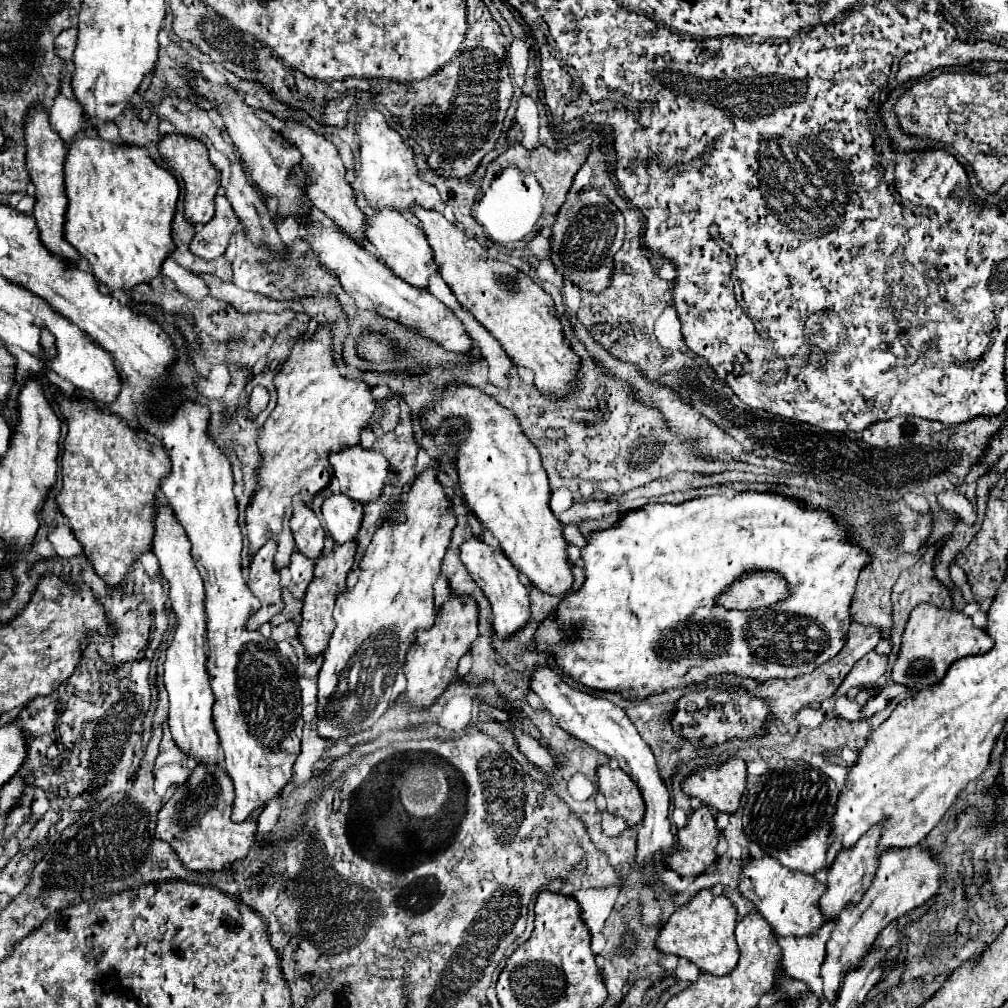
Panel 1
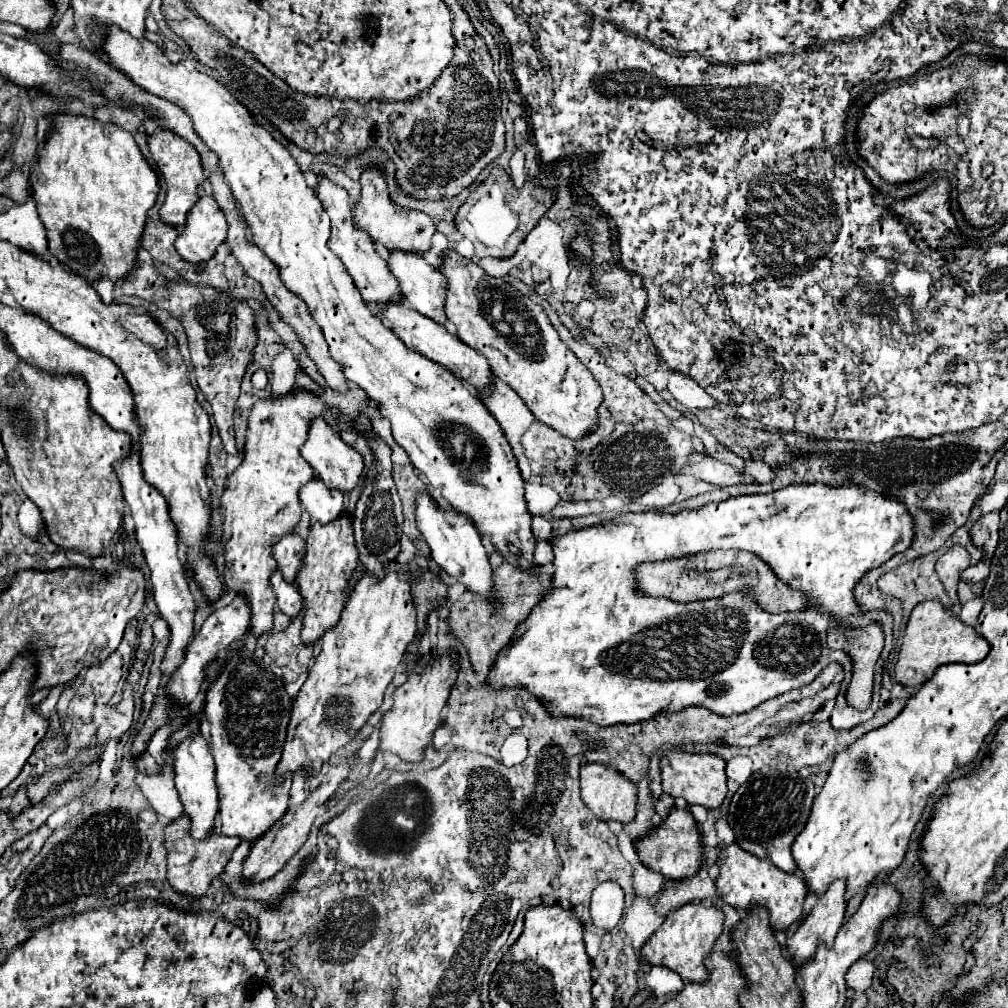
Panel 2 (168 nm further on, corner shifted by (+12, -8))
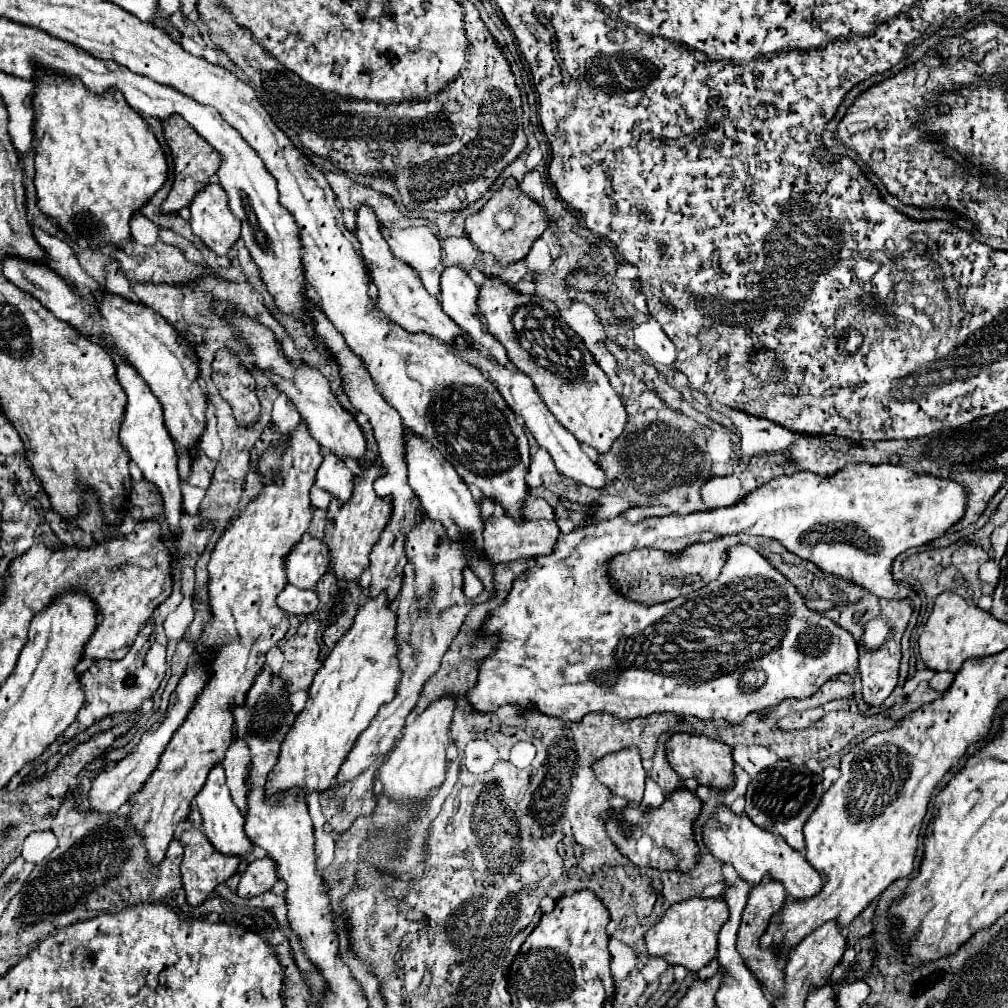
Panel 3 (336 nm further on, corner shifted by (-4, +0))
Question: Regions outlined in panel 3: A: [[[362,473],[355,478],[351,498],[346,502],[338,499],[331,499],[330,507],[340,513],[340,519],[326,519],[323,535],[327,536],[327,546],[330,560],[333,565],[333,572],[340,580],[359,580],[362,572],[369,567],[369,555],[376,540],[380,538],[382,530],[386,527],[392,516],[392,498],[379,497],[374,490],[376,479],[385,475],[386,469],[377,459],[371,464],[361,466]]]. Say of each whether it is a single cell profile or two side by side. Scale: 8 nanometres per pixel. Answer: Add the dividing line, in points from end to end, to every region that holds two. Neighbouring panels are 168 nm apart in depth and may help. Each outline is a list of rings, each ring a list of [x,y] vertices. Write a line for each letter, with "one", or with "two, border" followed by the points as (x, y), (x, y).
A: one

